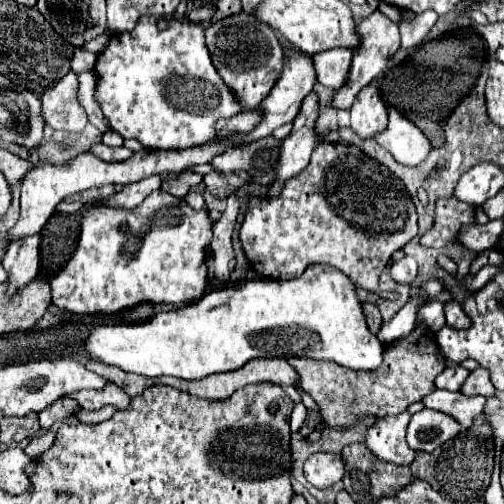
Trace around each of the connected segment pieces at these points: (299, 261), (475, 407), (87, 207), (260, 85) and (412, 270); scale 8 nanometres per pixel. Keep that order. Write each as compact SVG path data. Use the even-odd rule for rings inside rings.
M320 144L314 154L312 154L312 160L310 164L304 168L304 172L288 178L284 182L284 188L280 190L278 196L264 196L264 198L258 198L254 204L252 204L252 196L248 198L248 210L244 214L244 222L240 226L240 242L242 242L242 248L244 248L244 254L248 258L248 262L252 264L252 268L262 274L262 276L268 276L268 278L276 278L276 280L292 280L296 276L300 276L306 266L310 264L316 264L316 262L322 262L322 264L330 264L338 270L342 270L344 274L348 274L352 278L352 282L356 282L358 288L364 288L364 290L370 290L370 292L378 292L378 278L382 274L382 270L386 268L390 256L404 248L414 236L418 234L418 224L416 224L416 208L414 208L414 202L404 186L404 182L398 178L398 176L392 176L388 172L386 166L382 166L380 162L368 158L366 154L360 152L360 148L356 146L350 146L350 144Z
M434 390L432 394L422 398L422 404L432 410L440 410L444 414L450 414L460 422L462 428L470 428L472 422L482 414L486 398L468 398L460 392L448 392L448 390Z
M156 190L132 210L108 208L94 202L84 204L80 208L80 216L80 232L70 240L70 244L66 244L64 250L68 262L50 280L54 306L74 314L116 314L142 302L186 304L202 298L206 290L206 252L212 242L212 220L208 210L194 210L182 198L176 198L164 190ZM132 228L150 230L138 238L130 234Z
M240 12L206 28L206 46L222 80L234 90L246 110L254 110L268 96L282 70L282 46L276 32L258 18Z
M406 256L398 262L394 262L392 266L392 278L400 284L410 284L414 278L416 278L416 270L418 270L418 264L414 258Z

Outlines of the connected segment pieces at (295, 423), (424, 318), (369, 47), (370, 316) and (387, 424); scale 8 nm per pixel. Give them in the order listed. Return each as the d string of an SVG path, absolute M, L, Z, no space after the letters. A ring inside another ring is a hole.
M298 402L292 410L292 432L298 432L298 428L304 424L306 420L306 406L302 402Z
M428 302L418 310L416 316L418 324L424 324L430 332L438 332L446 320L444 320L444 304L442 302Z
M378 10L372 12L368 18L364 18L364 20L358 24L356 30L360 30L360 34L362 34L362 44L360 44L360 50L356 50L354 60L352 60L352 70L350 70L348 86L344 86L344 90L338 90L338 92L334 94L334 106L336 106L336 108L346 108L346 110L352 106L356 94L358 94L364 86L368 86L368 84L384 70L384 66L388 64L388 60L394 56L394 52L396 52L398 46L400 46L398 26L396 26L392 20L388 20L388 18L386 18L382 12L378 12Z
M364 304L364 314L366 314L368 328L372 330L372 334L378 334L380 326L382 326L382 316L380 316L378 306L376 304Z
M408 412L376 418L374 424L366 430L366 438L362 442L378 460L392 462L398 466L408 466L416 456L416 450L412 450L406 442L408 422L410 422Z

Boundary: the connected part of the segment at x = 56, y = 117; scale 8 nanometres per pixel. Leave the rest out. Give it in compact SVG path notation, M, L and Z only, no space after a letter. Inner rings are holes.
M70 70L54 88L42 96L42 112L46 124L56 130L82 132L88 124L86 112L78 102L78 76Z

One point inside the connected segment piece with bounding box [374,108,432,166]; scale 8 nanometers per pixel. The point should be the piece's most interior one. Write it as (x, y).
(408, 145)

